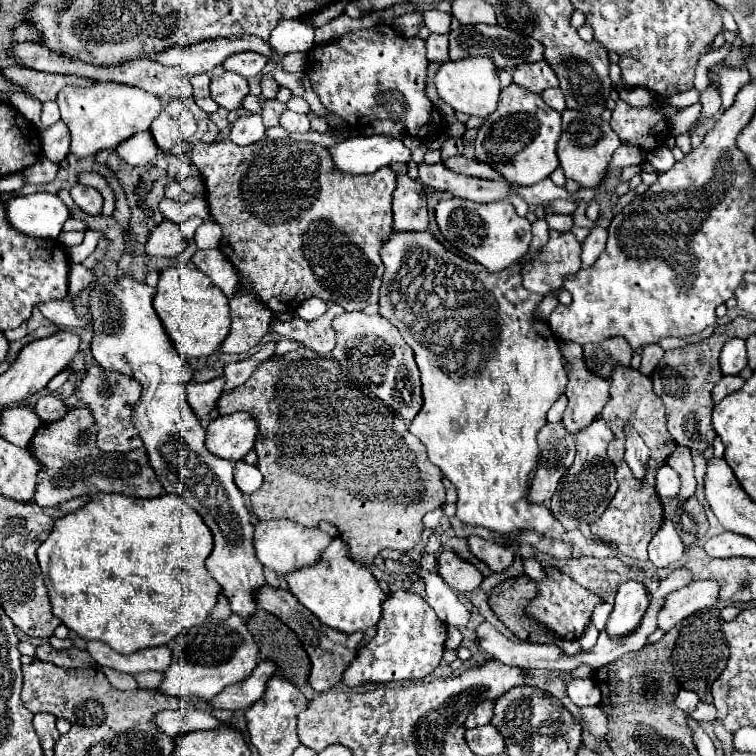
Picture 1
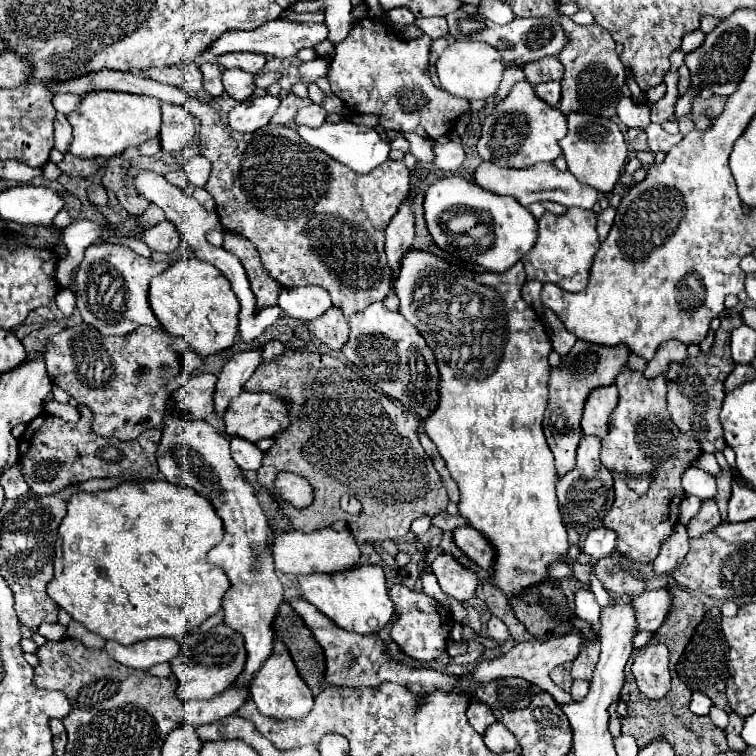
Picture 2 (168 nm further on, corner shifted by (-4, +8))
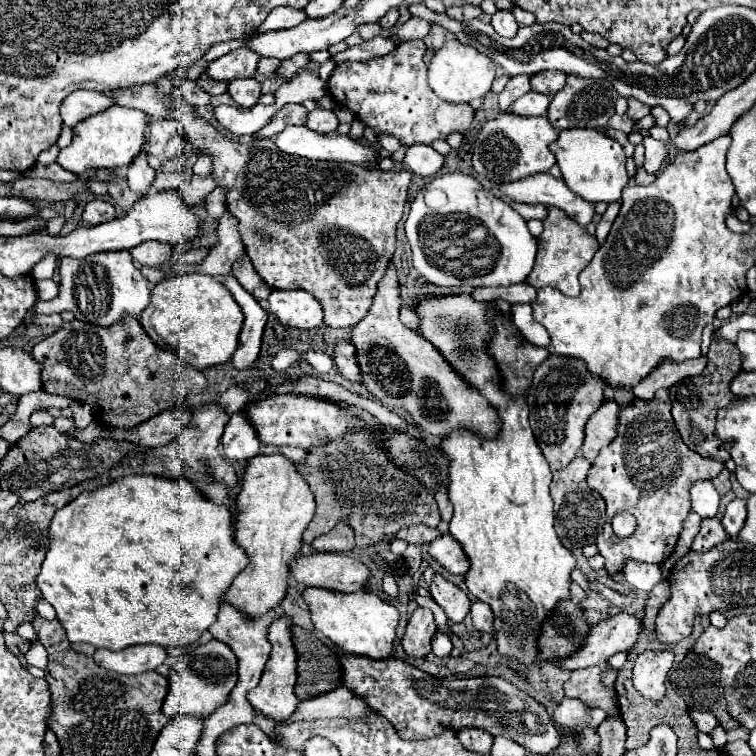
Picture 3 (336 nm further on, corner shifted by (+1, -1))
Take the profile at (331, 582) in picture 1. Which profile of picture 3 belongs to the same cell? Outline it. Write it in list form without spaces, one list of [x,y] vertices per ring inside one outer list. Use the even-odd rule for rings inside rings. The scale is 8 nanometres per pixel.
[[[305,588],[301,596],[311,610],[311,620],[315,628],[321,630],[337,648],[345,650],[347,654],[369,656],[369,658],[391,656],[395,628],[399,622],[399,612],[393,604],[383,602],[371,590],[357,590],[345,594],[345,592],[327,592],[319,588]]]

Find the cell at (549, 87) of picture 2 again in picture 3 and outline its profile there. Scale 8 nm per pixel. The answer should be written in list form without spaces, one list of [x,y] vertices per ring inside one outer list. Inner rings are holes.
[[[527,92],[525,96],[521,96],[517,102],[513,102],[511,112],[519,114],[519,116],[547,116],[547,108],[549,108],[549,96],[543,96],[539,92]]]

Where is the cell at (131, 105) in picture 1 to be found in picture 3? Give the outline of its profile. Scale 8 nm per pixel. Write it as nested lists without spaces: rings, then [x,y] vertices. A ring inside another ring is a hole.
[[[109,106],[107,110],[81,120],[73,128],[73,142],[59,152],[57,164],[75,174],[83,174],[89,168],[113,170],[113,168],[129,166],[141,154],[143,144],[147,142],[145,138],[147,126],[149,120],[145,112],[123,108],[123,106]]]

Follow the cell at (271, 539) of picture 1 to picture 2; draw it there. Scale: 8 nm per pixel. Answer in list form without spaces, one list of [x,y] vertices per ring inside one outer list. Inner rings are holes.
[[[332,527],[302,533],[302,531],[288,531],[288,533],[274,533],[272,535],[272,555],[276,569],[282,573],[292,575],[312,575],[312,573],[342,573],[358,565],[360,561],[360,547],[352,539],[348,529],[334,531]]]

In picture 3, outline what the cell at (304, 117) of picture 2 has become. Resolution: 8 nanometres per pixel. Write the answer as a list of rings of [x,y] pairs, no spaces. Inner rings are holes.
[[[315,108],[315,110],[309,112],[305,126],[319,132],[319,134],[329,134],[329,132],[333,132],[337,128],[337,124],[339,124],[339,120],[331,110]]]

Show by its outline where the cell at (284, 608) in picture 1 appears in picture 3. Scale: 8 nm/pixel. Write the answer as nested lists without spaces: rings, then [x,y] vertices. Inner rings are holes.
[[[343,654],[339,660],[343,666],[341,686],[355,692],[355,696],[361,696],[375,712],[387,716],[403,740],[437,736],[443,726],[453,726],[455,730],[479,726],[491,736],[509,738],[535,754],[549,754],[561,742],[561,734],[545,706],[505,678],[479,676],[439,680],[399,658],[373,660],[367,656]]]

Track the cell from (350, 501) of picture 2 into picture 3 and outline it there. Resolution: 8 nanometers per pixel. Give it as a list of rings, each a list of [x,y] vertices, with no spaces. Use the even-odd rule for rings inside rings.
[[[341,520],[331,532],[319,536],[311,542],[315,550],[335,550],[335,552],[351,552],[355,548],[355,532],[347,520]]]

